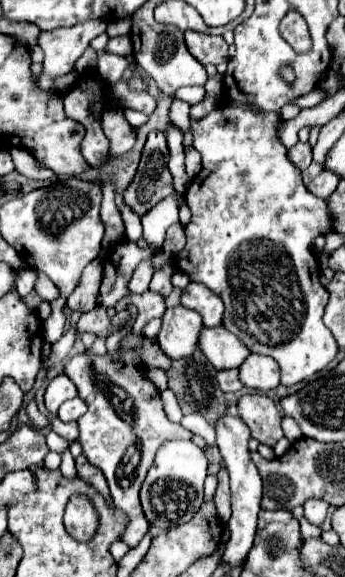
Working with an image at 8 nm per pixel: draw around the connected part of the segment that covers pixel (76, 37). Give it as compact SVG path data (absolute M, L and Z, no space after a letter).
M85 21L73 27L57 27L53 31L41 31L37 45L45 53L43 73L47 77L65 75L73 69L75 61L83 55L85 47L105 31L105 21Z

